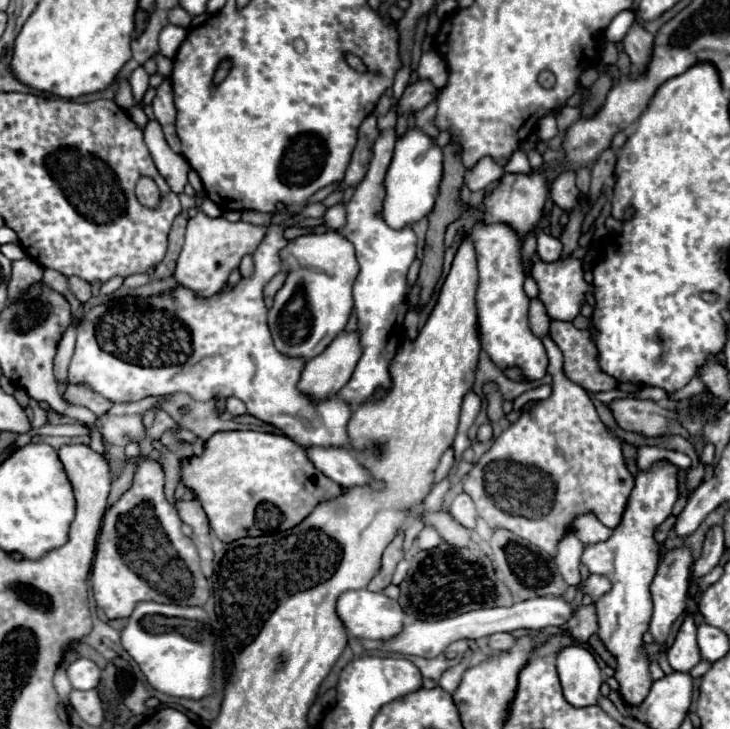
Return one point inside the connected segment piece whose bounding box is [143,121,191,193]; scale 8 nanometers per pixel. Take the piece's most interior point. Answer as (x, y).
(174, 167)

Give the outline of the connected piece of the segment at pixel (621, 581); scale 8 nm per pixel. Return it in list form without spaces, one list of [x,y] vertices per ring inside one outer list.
[[[667,459],[655,461],[647,471],[637,471],[623,521],[613,529],[613,535],[607,541],[587,547],[581,557],[581,563],[589,569],[589,573],[611,573],[611,591],[595,601],[599,615],[597,635],[617,657],[619,667],[615,671],[615,679],[621,683],[619,693],[631,705],[639,705],[653,683],[649,675],[649,657],[643,651],[643,633],[649,627],[653,611],[649,585],[661,559],[661,545],[655,541],[653,531],[671,515],[679,497],[677,475],[679,467]]]

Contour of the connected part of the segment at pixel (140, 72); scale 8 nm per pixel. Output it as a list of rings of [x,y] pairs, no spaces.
[[[143,67],[135,69],[133,75],[131,75],[131,79],[129,79],[129,83],[131,83],[131,89],[133,89],[135,101],[141,101],[141,97],[145,95],[145,91],[149,87],[149,75],[145,73],[145,69]]]

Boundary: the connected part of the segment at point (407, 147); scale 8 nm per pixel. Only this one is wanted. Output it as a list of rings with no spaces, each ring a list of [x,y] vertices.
[[[411,129],[403,137],[399,137],[395,145],[393,161],[385,177],[387,195],[385,195],[383,213],[381,213],[385,223],[389,227],[399,229],[405,225],[413,225],[421,217],[429,215],[437,197],[441,175],[443,175],[443,153],[431,137],[427,137],[419,129]]]

